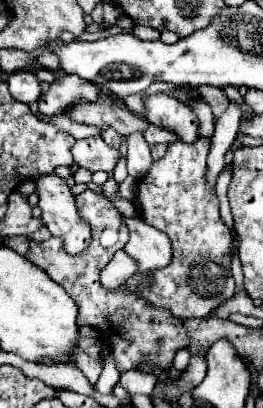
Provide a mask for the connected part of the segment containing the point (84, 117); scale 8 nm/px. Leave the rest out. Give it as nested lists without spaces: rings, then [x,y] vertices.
[[[101,96],[95,102],[77,102],[65,110],[65,116],[69,116],[77,124],[113,128],[121,136],[145,130],[149,124],[145,118],[135,116],[131,110],[117,106],[117,100],[113,96]]]

